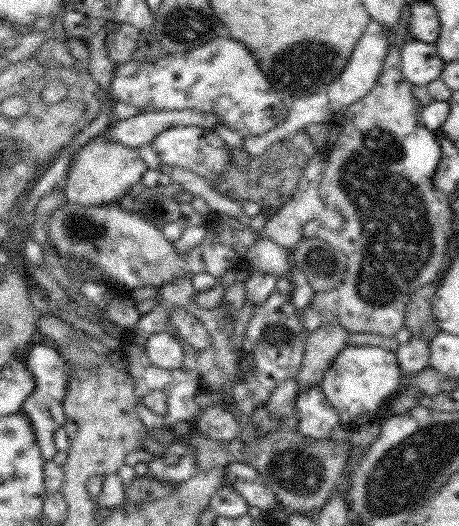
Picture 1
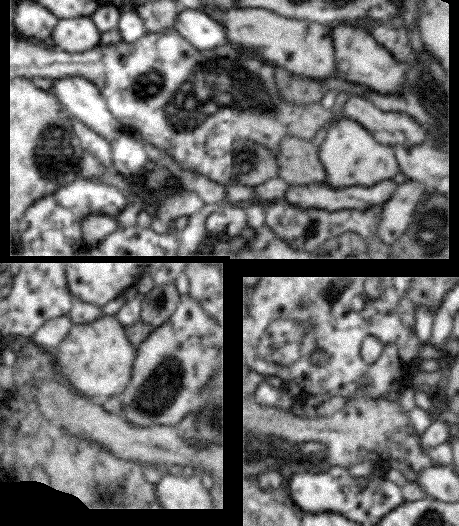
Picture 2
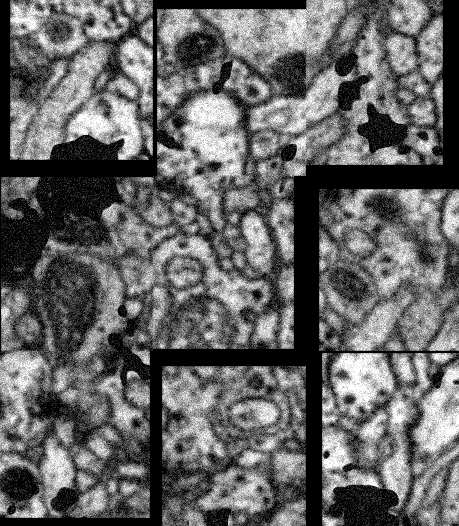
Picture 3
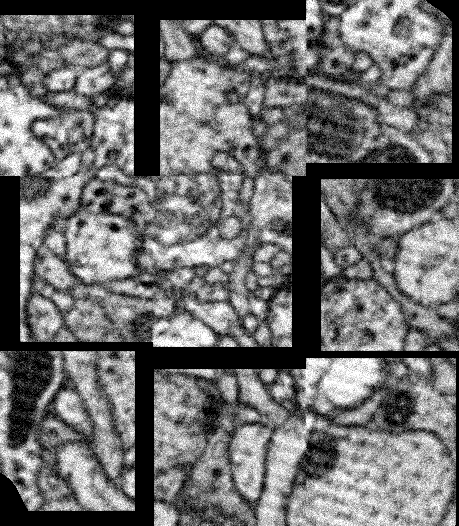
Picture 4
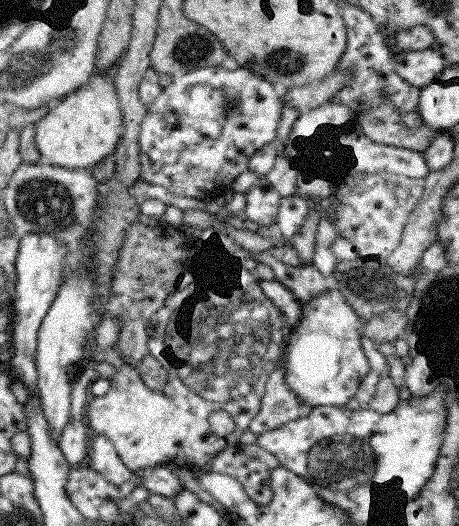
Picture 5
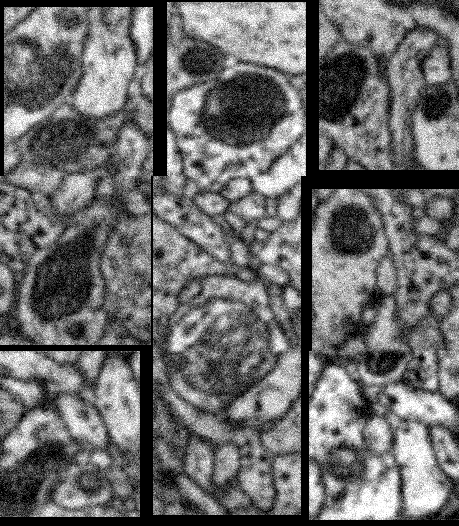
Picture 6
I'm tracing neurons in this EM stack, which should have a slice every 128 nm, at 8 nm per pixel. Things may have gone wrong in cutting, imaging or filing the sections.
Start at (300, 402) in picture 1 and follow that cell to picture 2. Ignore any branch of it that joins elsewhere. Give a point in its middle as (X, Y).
(356, 197)

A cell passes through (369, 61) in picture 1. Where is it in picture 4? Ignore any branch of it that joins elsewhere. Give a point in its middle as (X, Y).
(247, 443)

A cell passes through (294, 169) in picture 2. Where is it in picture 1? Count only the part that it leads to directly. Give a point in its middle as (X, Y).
(322, 345)

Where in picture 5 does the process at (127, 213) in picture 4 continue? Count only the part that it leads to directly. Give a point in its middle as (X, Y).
(280, 406)

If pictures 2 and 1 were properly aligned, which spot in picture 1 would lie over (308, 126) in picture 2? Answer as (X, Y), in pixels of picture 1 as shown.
(376, 328)

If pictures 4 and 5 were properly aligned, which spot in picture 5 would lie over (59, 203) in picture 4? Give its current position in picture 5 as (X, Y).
(336, 428)

